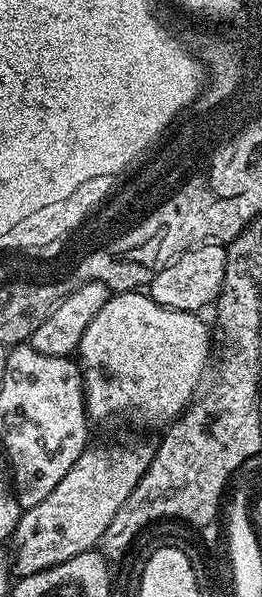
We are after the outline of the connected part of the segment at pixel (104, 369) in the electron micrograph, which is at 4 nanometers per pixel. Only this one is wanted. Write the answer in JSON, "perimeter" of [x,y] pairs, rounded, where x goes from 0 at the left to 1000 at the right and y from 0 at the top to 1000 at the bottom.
{"perimeter":[[[542,487],[424,494],[366,521],[366,534],[336,541],[336,554],[321,554],[298,576],[290,598],[313,613],[313,647],[328,650],[328,697],[374,707],[485,692],[542,712],[615,715],[676,705],[760,657],[786,610],[809,605],[809,558],[763,533],[756,524],[626,514]]]}

